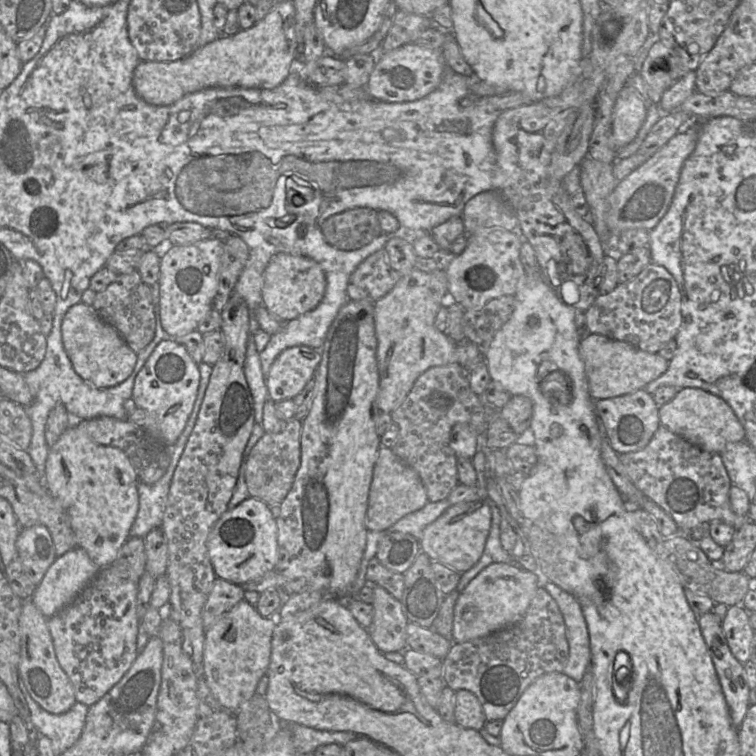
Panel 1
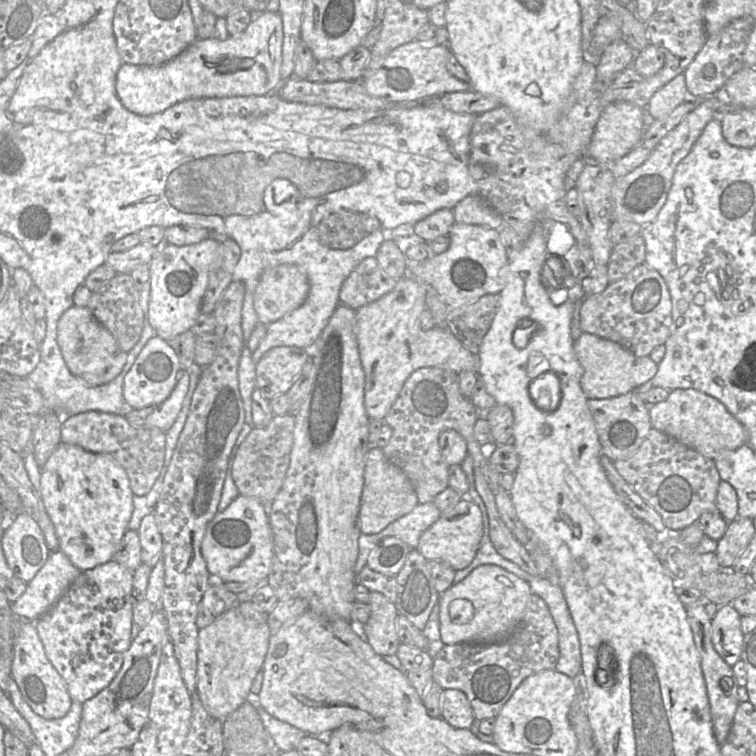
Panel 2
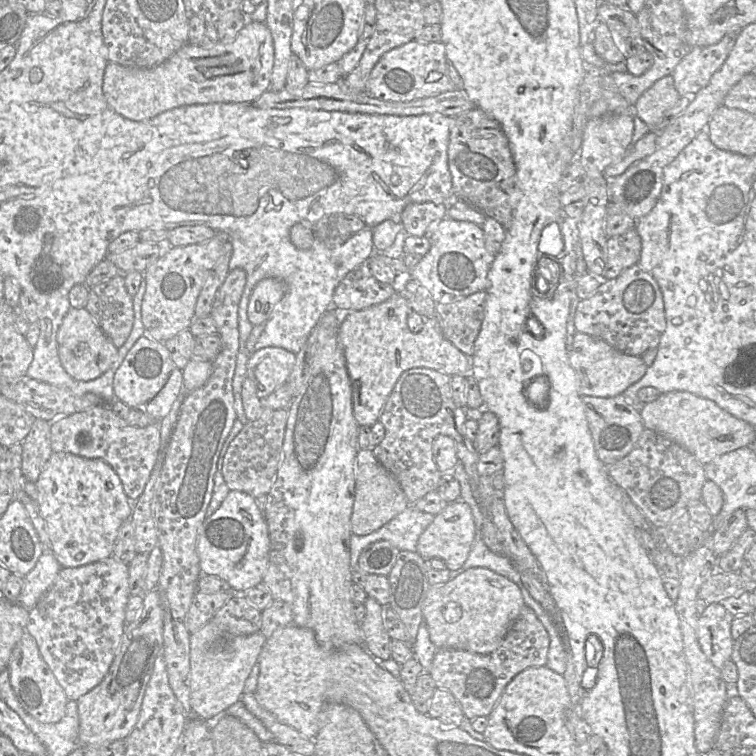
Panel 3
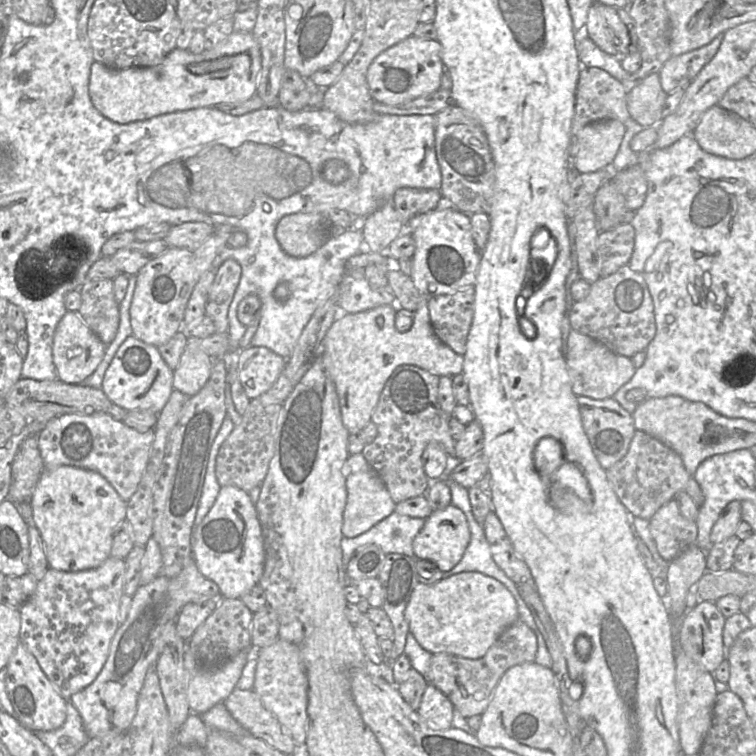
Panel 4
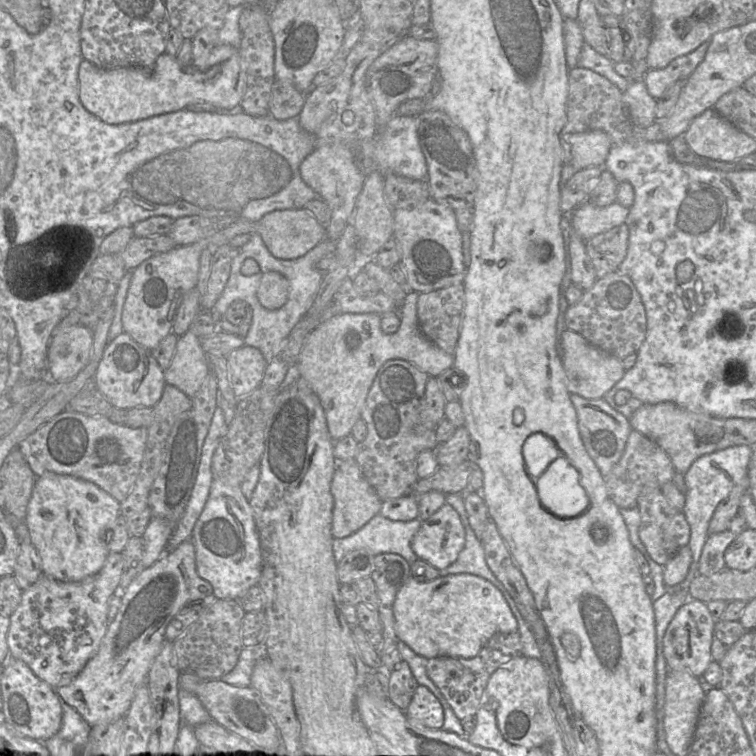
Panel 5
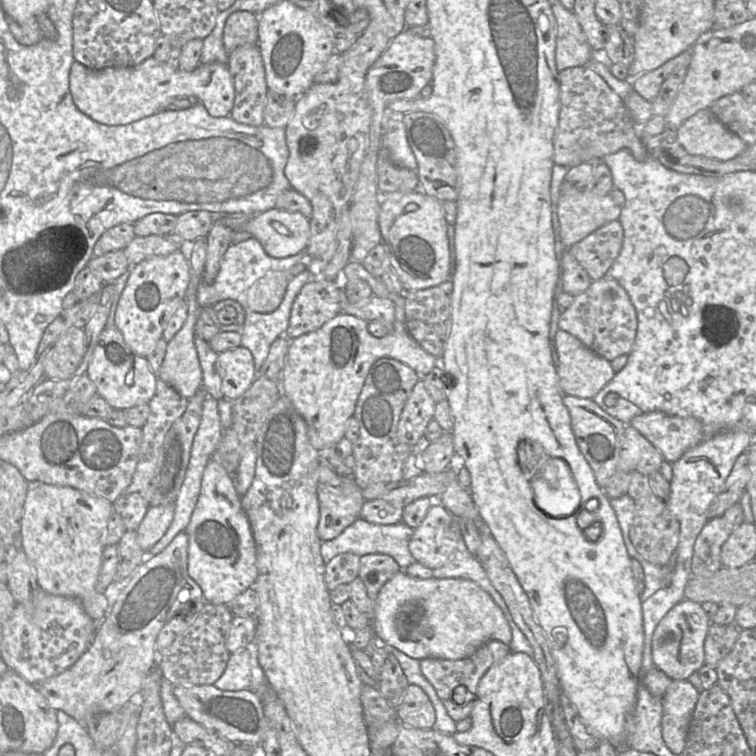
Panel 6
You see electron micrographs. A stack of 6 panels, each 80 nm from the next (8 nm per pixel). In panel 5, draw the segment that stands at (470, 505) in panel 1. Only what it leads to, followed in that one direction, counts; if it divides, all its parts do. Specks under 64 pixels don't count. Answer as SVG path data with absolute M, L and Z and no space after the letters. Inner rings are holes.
M445 503L423 521L411 541L411 548L418 559L442 570L456 561L465 545L465 537L459 513Z

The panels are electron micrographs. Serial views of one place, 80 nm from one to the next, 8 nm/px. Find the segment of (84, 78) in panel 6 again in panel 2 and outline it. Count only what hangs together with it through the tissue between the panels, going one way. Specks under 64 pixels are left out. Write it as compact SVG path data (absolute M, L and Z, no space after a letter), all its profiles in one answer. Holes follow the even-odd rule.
M278 12L255 14L247 28L225 40L197 39L185 51L159 66L122 64L115 91L122 105L140 116L151 116L189 99L262 96L272 92L282 80L283 23Z

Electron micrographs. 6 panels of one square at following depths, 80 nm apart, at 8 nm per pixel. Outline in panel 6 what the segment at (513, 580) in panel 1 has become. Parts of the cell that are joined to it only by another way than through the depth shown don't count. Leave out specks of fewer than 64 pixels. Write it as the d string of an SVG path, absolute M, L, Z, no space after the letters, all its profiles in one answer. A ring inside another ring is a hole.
M400 571L382 586L373 603L375 636L413 659L463 659L490 640L509 645L512 639L502 610L471 580L416 579Z

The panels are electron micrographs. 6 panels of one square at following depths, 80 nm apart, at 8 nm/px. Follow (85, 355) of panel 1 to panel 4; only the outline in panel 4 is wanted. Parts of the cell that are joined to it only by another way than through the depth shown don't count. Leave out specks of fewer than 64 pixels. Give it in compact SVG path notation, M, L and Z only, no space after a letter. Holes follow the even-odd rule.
M67 311L53 338L52 357L58 380L67 384L81 384L96 371L106 349L107 345L84 323L77 312Z

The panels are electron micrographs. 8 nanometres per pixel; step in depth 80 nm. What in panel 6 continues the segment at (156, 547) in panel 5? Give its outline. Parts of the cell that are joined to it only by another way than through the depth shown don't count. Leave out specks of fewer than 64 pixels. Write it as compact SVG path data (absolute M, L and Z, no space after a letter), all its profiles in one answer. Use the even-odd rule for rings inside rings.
M174 504L150 506L136 530L137 541L144 552L166 533L174 517Z

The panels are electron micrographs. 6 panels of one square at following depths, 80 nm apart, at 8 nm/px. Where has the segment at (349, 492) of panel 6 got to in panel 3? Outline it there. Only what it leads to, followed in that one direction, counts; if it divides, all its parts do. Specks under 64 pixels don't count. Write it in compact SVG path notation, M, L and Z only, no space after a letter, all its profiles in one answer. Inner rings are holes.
M372 448L360 450L355 459L355 491L351 514L353 535L373 533L410 506L396 478L375 457Z

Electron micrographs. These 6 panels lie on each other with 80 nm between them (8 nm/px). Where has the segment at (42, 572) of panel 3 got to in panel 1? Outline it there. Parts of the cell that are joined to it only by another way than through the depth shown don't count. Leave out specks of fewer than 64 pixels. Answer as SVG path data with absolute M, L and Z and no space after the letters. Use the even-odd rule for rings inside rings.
M81 548L70 550L56 558L30 598L46 617L52 617L73 603L100 571Z

